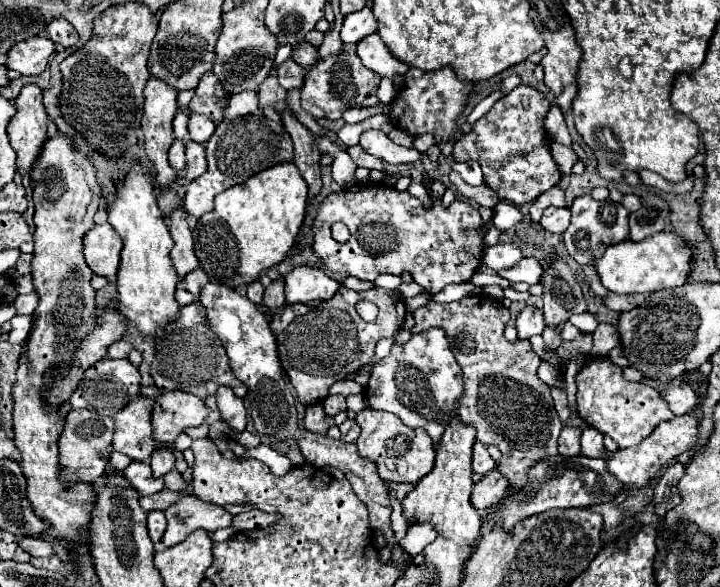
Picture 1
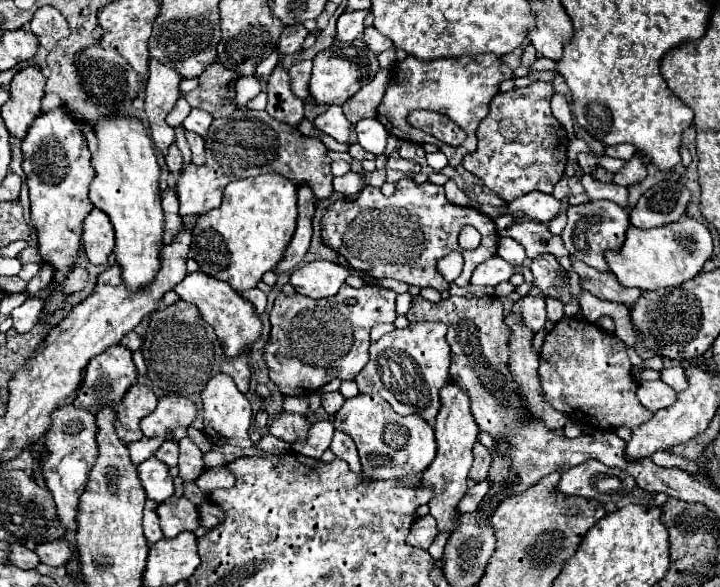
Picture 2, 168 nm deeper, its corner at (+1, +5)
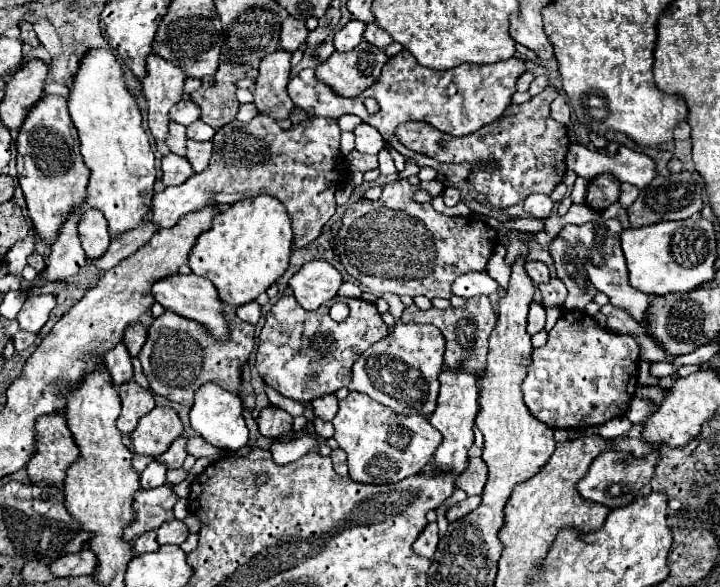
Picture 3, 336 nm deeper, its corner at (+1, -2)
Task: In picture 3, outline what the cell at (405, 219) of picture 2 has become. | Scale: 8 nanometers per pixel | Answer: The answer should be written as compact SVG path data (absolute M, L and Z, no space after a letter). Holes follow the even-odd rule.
M406 178L396 180L392 184L382 186L380 200L366 200L360 198L354 202L342 216L342 228L336 236L336 252L340 256L342 266L346 272L358 280L366 290L372 294L384 294L394 292L400 296L426 296L430 300L434 298L452 298L452 280L468 274L472 270L486 270L486 264L498 244L498 232L490 228L484 220L476 216L444 216L432 208L430 202L418 204L414 200L414 194L418 190L426 190L430 196L436 196L442 192L440 180L420 182L418 186L410 186Z

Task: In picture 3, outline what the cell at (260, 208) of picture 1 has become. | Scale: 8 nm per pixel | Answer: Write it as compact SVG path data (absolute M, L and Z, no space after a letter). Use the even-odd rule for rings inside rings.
M260 194L258 198L246 198L218 212L212 228L198 236L188 266L196 276L204 276L216 286L222 302L228 306L242 306L256 300L286 272L294 246L292 240L294 232L286 208L278 198Z

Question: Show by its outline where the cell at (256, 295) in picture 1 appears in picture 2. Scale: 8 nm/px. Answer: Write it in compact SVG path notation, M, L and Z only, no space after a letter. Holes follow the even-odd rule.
M260 289L244 291L244 293L242 293L242 297L254 305L254 309L256 309L256 313L258 313L258 315L264 311L264 307L266 307L266 295L264 295Z

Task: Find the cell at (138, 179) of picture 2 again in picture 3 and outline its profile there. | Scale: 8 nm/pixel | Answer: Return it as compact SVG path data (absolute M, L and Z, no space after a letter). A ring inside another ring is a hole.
M110 50L86 54L70 86L68 110L78 130L80 152L90 168L88 198L90 208L100 210L108 220L112 238L138 228L152 210L156 166L150 136L142 126L140 108L122 80L120 64Z

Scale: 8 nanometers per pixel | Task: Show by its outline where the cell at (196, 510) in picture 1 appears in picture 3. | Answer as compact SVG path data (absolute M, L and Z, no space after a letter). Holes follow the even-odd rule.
M170 520L170 522L166 522L166 524L162 524L158 530L156 530L156 534L158 534L158 542L160 544L182 544L186 538L188 538L188 528L186 528L186 524L182 522L182 520Z

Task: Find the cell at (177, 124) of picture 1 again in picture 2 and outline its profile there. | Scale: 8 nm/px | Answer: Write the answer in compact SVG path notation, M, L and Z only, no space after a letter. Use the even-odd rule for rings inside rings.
M180 97L178 101L176 101L176 105L174 105L174 109L166 115L166 123L170 125L170 127L178 127L178 125L182 125L182 121L188 117L188 113L190 113L190 105L188 105L188 101L184 99L184 97Z

